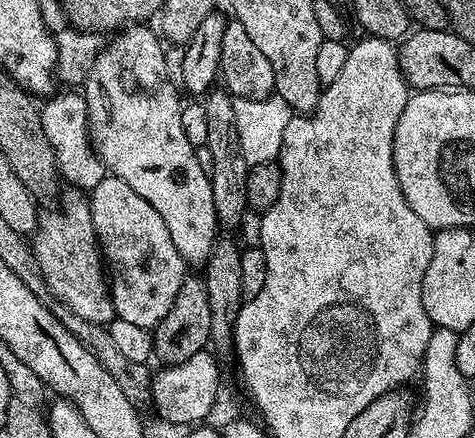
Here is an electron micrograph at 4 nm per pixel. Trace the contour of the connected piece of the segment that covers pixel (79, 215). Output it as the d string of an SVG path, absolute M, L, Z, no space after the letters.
M70 188L64 194L61 195L62 210L41 215L40 225L32 238L33 254L49 293L59 303L84 321L106 326L116 315L108 278L104 273L102 247L98 245L96 228L92 224L90 199L78 188Z

